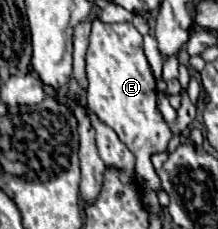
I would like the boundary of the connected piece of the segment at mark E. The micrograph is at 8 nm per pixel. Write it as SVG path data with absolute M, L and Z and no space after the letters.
M98 17L92 19L92 33L90 33L90 45L86 53L86 75L88 75L88 107L106 123L110 125L122 143L136 155L136 177L138 185L142 189L160 191L160 177L156 175L150 157L154 153L166 153L168 143L172 139L172 131L162 119L158 105L156 105L156 81L152 75L152 69L148 65L148 59L142 49L142 35L136 31L132 23L104 23Z

